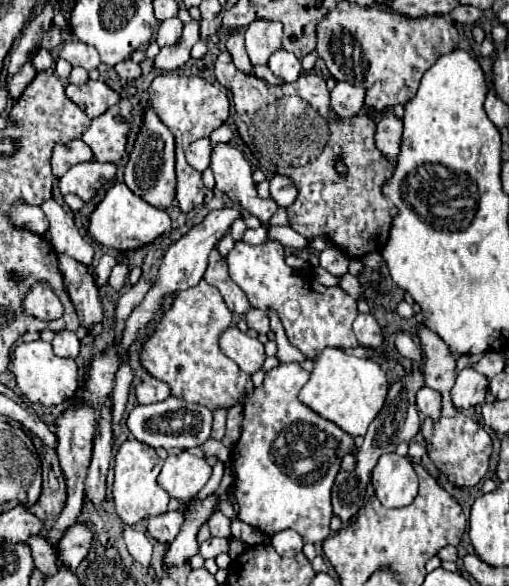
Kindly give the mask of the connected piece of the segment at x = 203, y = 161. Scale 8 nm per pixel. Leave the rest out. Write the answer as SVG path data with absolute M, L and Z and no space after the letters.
M199 138L199 140L195 140L189 148L187 148L187 162L195 168L195 170L199 170L199 172L203 172L205 168L209 168L209 160L211 160L211 140L209 138Z

